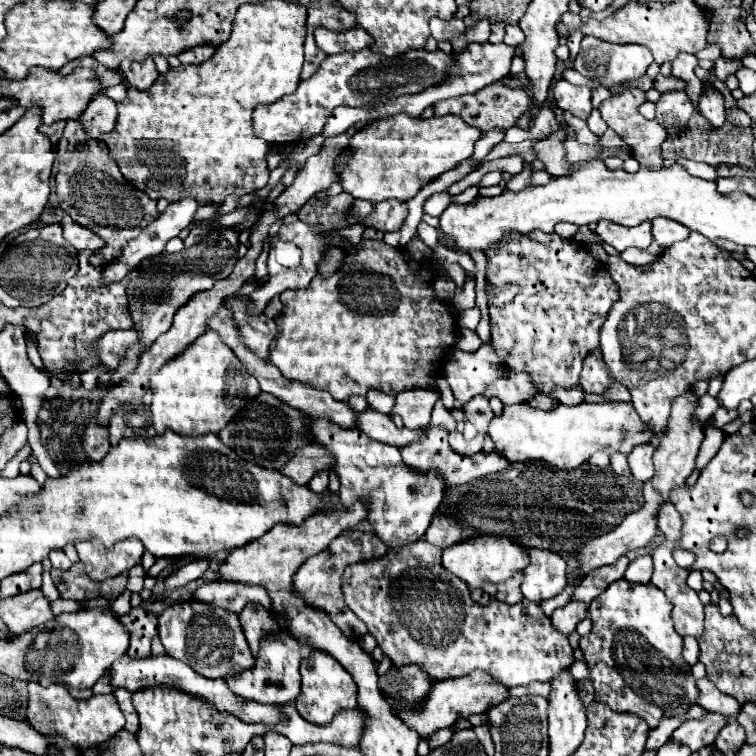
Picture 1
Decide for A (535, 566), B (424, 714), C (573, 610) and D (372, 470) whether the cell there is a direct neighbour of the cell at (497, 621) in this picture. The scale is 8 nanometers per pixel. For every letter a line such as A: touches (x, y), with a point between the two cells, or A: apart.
A: touches (531, 601)
B: touches (473, 671)
C: touches (556, 628)
D: touches (405, 545)

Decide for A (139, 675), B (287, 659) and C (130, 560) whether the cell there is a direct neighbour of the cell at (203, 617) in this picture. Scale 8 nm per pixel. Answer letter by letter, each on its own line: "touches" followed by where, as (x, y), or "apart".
A: touches (192, 668)
B: touches (243, 671)
C: apart

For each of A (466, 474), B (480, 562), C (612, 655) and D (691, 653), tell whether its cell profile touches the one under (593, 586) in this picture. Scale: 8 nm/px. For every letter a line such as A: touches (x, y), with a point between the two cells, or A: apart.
A: apart
B: apart
C: touches (604, 590)
D: apart

